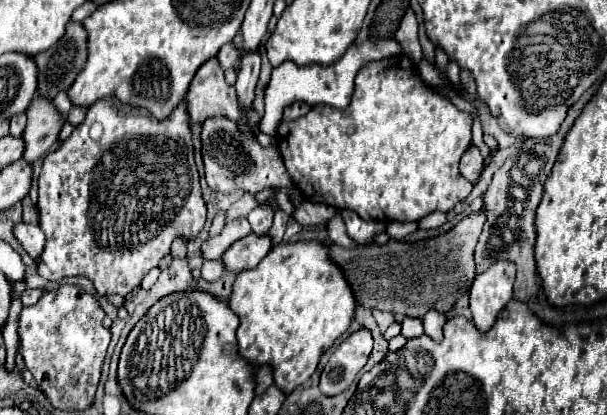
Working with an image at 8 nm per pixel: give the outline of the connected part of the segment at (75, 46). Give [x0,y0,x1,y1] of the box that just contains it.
[34,24,88,100]

